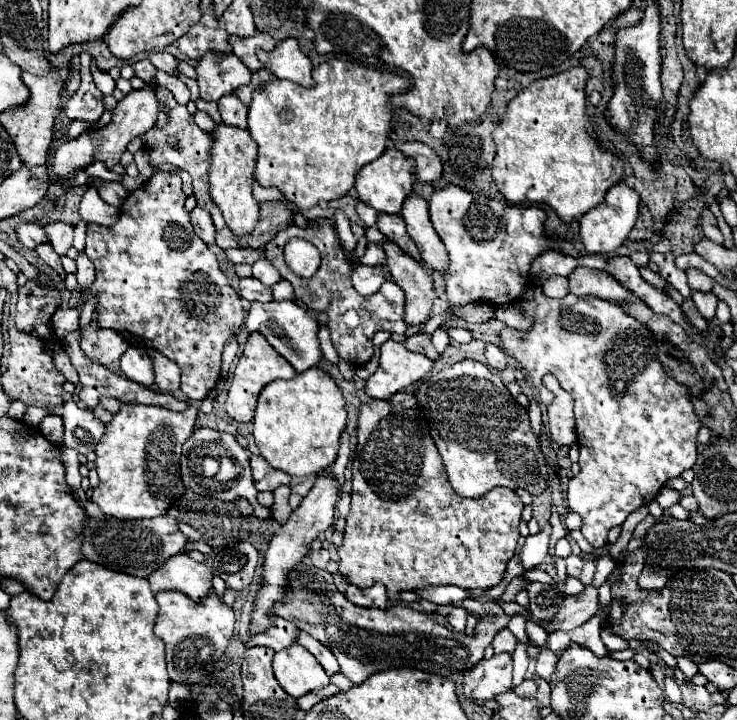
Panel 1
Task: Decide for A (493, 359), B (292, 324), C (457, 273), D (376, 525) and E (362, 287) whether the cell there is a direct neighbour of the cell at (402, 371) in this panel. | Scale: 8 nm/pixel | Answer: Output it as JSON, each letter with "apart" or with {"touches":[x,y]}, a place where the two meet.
{"A":"apart","B":"apart","C":"apart","D":{"touches":[388,397]},"E":"apart"}

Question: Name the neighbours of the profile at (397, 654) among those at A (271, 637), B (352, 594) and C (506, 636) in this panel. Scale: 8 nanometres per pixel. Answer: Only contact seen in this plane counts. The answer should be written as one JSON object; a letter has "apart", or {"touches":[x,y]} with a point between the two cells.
{"A":{"touches":[287,620]},"B":{"touches":[365,606]},"C":{"touches":[496,633]}}

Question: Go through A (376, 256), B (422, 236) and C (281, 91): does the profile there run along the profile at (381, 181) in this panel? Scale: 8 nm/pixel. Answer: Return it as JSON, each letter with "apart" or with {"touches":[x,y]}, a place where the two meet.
{"A":"apart","B":{"touches":[404,201]},"C":{"touches":[369,162]}}

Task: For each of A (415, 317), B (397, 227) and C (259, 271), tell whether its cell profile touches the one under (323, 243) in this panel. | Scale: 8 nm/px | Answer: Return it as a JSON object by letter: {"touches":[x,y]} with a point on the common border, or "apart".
{"A":{"touches":[404,298]},"B":"apart","C":{"touches":[272,264]}}

